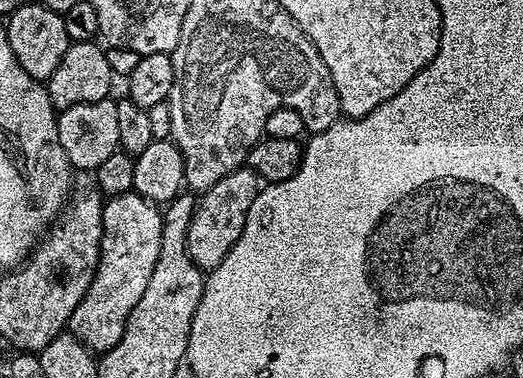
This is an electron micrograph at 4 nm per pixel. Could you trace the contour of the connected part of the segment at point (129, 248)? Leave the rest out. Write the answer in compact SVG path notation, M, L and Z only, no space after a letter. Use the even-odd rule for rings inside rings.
M129 191L110 196L104 201L103 238L101 261L97 273L79 306L71 314L68 331L94 354L104 354L123 338L125 323L135 310L151 274L155 274L155 262L159 262L159 246L163 238L163 212L158 205L143 199L138 192Z

